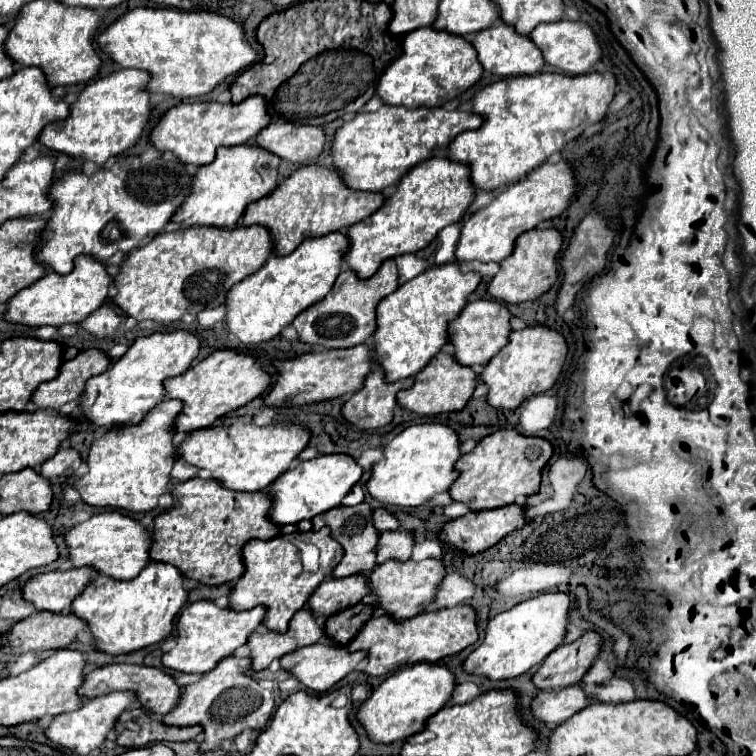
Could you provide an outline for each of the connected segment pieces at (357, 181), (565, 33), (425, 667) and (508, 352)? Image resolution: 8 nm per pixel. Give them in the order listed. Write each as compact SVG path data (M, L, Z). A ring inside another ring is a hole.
M381 106L377 112L355 114L353 120L345 122L333 136L331 142L331 168L343 176L351 190L381 192L393 188L401 176L431 156L447 150L447 146L465 130L475 130L483 122L481 116L461 110L445 108L403 108L403 106Z
M559 20L559 22L551 22L551 24L539 24L537 28L533 28L529 38L533 40L533 44L537 44L537 48L541 50L543 60L547 64L551 64L567 74L589 72L593 68L593 64L601 58L601 48L597 44L597 38L595 38L593 30L583 22Z
M413 664L399 672L393 672L381 682L381 686L363 702L355 714L355 720L365 728L367 736L375 744L391 744L405 740L421 730L421 724L429 716L441 710L451 698L455 678L445 666L437 664Z
M531 326L531 328L511 332L509 342L497 352L497 356L493 356L485 364L485 368L481 372L481 380L489 386L487 402L493 408L513 410L527 398L547 392L561 374L565 354L567 354L565 338L551 328Z

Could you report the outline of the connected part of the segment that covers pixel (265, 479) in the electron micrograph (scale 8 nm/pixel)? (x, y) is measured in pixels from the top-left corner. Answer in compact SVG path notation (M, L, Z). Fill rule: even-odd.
M237 422L229 428L215 426L191 432L179 446L175 456L195 468L205 468L223 488L235 492L261 492L275 482L307 446L309 432L293 424L271 424L257 428L253 422Z

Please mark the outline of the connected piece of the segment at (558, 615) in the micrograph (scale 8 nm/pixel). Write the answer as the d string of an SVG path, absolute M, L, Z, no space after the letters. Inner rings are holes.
M549 592L529 598L511 610L489 620L485 640L467 656L463 670L473 676L485 676L493 682L509 680L539 666L565 638L565 626L571 614L571 600L563 592Z

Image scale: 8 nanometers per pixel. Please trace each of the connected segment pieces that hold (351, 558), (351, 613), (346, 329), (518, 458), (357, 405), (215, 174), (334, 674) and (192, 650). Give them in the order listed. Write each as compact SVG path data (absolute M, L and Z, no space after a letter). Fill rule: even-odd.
M357 504L351 508L333 508L311 520L313 530L321 530L323 526L329 526L333 538L343 546L345 554L343 554L341 562L337 564L337 568L331 572L331 578L343 578L343 576L351 576L351 574L369 574L377 566L375 548L377 548L379 532L373 528L371 514L373 514L373 510L367 504Z
M357 604L351 608L345 608L325 620L325 634L335 642L335 644L349 644L357 630L369 620L373 612L373 604Z
M393 258L385 260L381 268L367 280L359 280L351 268L341 270L341 276L337 276L329 296L325 296L321 304L313 304L309 312L301 312L301 316L293 320L299 340L321 348L351 348L369 342L373 330L377 328L375 306L381 298L389 296L397 286L397 266Z
M499 430L485 436L477 448L461 456L455 464L459 478L447 490L453 502L469 504L471 512L493 510L509 506L519 498L527 498L539 492L541 470L549 462L553 448L547 440L537 436L523 436L517 430Z
M375 368L365 376L363 388L343 404L341 416L349 424L361 430L387 426L393 420L393 408L397 406L397 400L395 400L397 392L411 388L411 384L413 384L413 378L387 384L383 380L383 372Z
M241 144L231 148L217 148L217 156L211 164L201 166L191 182L191 192L173 214L173 224L181 228L189 226L215 226L233 228L241 220L245 208L251 202L267 196L277 186L277 168L281 158L269 154L267 150L255 148L253 144Z
M311 644L305 648L299 648L295 652L289 652L281 658L281 668L287 670L289 674L293 674L305 688L323 694L329 692L339 680L343 680L353 668L357 668L357 664L361 664L365 660L365 652L347 652L341 646L333 646L333 644Z
M199 600L195 604L189 604L177 620L177 644L161 656L161 662L165 668L175 672L205 674L211 668L215 668L215 664L221 658L231 656L239 646L243 646L249 634L259 628L263 616L265 616L263 606L255 606L243 612L231 612L229 608L217 608L209 600Z

